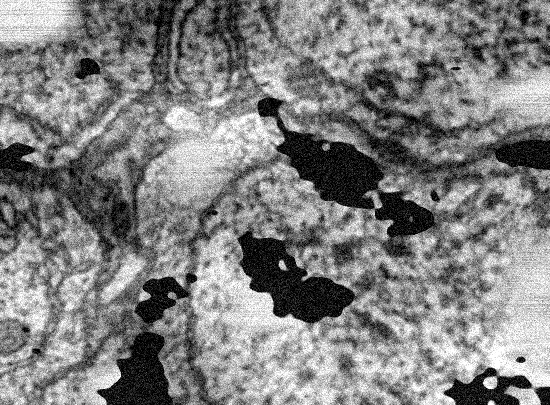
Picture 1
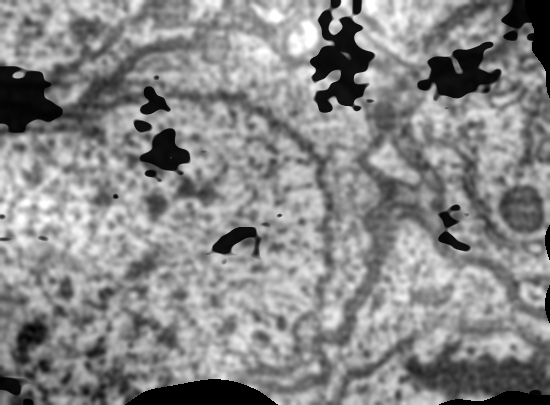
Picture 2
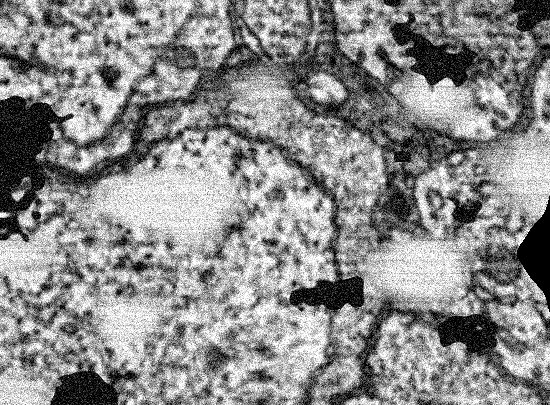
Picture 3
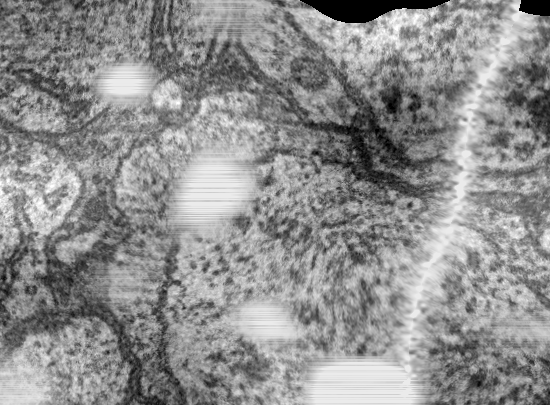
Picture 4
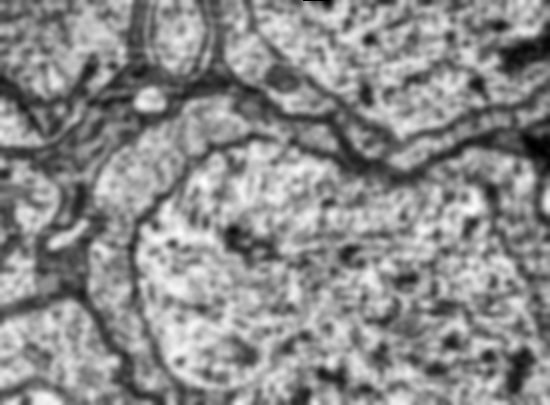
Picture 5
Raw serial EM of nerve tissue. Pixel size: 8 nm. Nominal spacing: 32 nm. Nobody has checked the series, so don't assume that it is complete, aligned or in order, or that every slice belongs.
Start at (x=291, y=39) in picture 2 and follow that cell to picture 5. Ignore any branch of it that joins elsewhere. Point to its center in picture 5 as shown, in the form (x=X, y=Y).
(x=150, y=99)

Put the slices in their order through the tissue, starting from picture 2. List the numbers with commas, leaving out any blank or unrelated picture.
2, 1, 5, 4, 3

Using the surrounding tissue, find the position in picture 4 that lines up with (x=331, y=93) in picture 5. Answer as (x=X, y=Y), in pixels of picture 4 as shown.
(x=362, y=96)

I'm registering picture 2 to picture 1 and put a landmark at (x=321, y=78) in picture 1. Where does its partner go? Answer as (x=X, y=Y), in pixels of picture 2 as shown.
(x=150, y=12)

